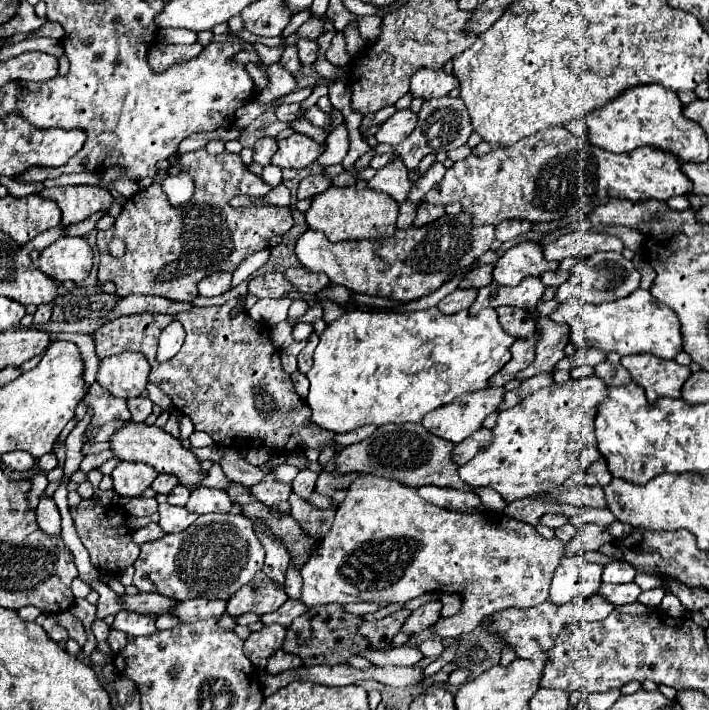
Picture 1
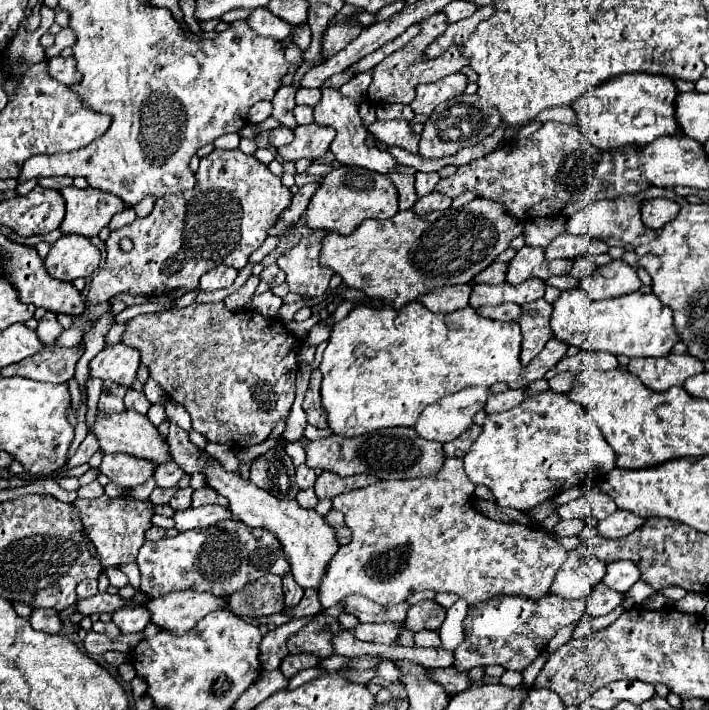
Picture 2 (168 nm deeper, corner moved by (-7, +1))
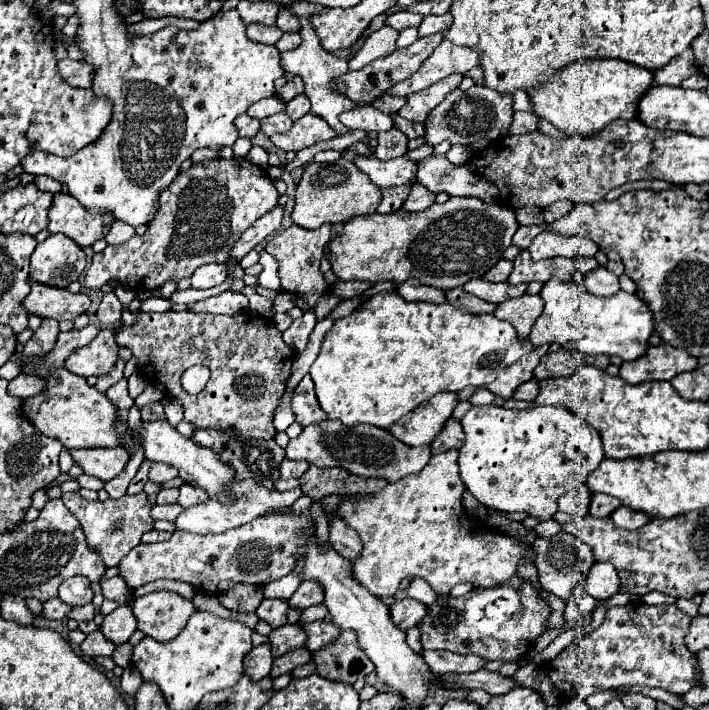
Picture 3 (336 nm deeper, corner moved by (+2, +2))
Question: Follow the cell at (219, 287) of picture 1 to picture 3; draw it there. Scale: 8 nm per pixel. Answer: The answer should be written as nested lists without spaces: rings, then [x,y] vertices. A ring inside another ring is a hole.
[[[207,264],[195,270],[195,274],[191,276],[191,282],[193,282],[193,288],[213,288],[213,286],[219,286],[225,278],[227,278],[225,264]]]

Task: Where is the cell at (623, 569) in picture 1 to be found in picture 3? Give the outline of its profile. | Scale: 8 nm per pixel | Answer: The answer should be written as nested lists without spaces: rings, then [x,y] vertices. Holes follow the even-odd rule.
[[[595,562],[585,576],[583,588],[595,600],[605,600],[619,590],[619,576],[615,574],[615,568],[611,564]]]

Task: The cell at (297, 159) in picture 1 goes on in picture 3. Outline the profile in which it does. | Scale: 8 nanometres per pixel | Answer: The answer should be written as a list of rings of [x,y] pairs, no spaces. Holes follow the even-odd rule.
[[[305,114],[303,118],[295,120],[287,132],[273,134],[271,142],[275,144],[275,148],[279,148],[283,152],[289,152],[289,150],[299,152],[307,146],[313,146],[323,140],[331,140],[335,136],[337,136],[337,132],[327,122],[323,122],[323,118]]]

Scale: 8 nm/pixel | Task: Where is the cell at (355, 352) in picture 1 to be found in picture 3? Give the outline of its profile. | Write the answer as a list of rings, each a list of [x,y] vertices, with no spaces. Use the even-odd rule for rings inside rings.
[[[381,292],[353,314],[335,320],[323,338],[321,352],[309,374],[315,382],[317,400],[331,420],[341,420],[345,426],[371,424],[387,428],[439,392],[461,392],[467,386],[483,388],[491,384],[501,370],[533,348],[535,346],[527,338],[521,338],[509,322],[493,314],[469,314],[447,302],[405,302],[397,292]]]

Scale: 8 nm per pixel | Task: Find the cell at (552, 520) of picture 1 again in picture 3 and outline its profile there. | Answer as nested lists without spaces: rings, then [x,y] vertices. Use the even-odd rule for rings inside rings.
[[[587,484],[571,488],[567,494],[563,494],[559,500],[559,510],[567,512],[569,516],[587,516],[589,514],[589,504],[591,504],[591,492],[587,490]]]

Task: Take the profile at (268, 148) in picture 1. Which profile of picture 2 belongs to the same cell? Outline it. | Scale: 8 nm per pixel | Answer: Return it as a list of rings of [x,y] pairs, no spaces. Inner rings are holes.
[[[278,127],[278,129],[272,129],[272,131],[270,131],[270,145],[276,147],[276,149],[288,145],[292,139],[294,139],[294,135],[292,135],[292,131],[286,129],[286,127]]]

